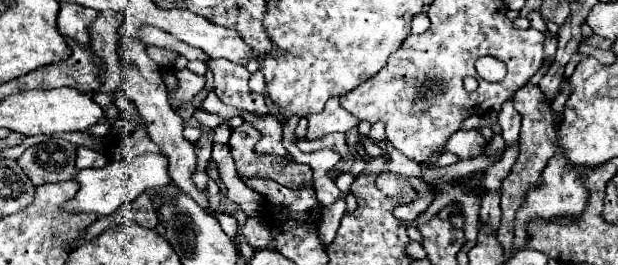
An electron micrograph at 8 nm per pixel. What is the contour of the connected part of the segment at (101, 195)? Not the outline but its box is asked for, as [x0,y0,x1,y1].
[64,153,172,215]

